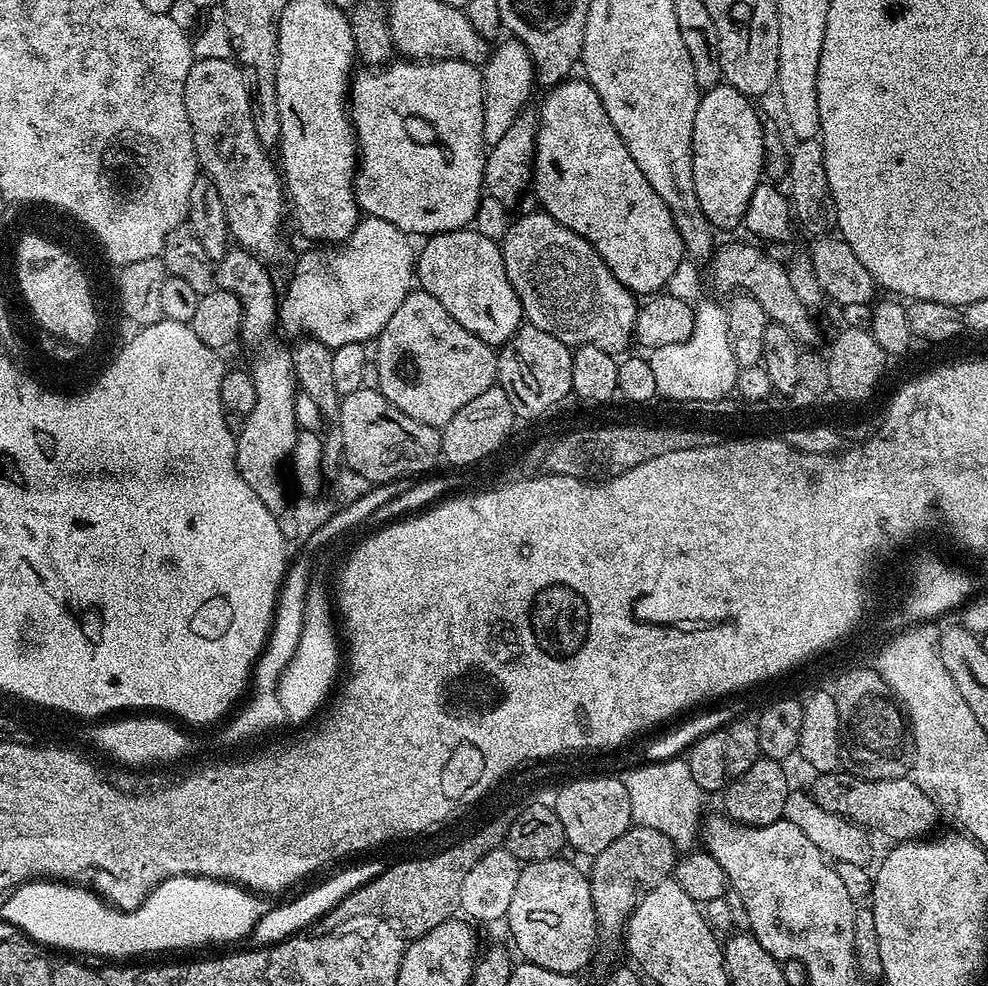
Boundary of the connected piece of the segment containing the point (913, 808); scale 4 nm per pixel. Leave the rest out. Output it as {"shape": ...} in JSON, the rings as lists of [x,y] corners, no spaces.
{"shape":[[[847,770],[822,772],[815,777],[810,793],[817,804],[834,815],[842,816],[865,829],[877,828],[892,842],[919,840],[927,837],[936,824],[938,809],[929,796],[922,794],[908,776],[889,780],[862,780]]]}

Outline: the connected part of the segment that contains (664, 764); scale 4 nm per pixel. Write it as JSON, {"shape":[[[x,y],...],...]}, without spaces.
{"shape":[[[675,758],[658,762],[644,762],[641,768],[632,768],[622,776],[626,786],[626,794],[630,794],[630,814],[633,825],[650,827],[653,830],[675,834],[674,832],[692,832],[701,827],[702,815],[700,811],[704,808],[705,793],[701,792],[698,782],[690,774],[690,766],[687,759]]]}

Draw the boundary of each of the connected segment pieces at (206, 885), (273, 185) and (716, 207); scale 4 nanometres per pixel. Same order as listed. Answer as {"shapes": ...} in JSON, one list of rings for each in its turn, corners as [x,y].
{"shapes":[[[[175,876],[159,884],[142,902],[142,906],[138,906],[132,912],[120,911],[120,928],[116,928],[116,932],[120,932],[120,948],[128,948],[128,958],[140,958],[144,956],[140,948],[152,948],[156,954],[163,954],[163,952],[172,952],[175,948],[192,948],[195,944],[228,944],[231,940],[242,939],[243,936],[245,939],[251,937],[255,924],[268,912],[270,904],[269,901],[264,900],[267,899],[263,895],[241,888],[239,884],[229,884],[227,880],[211,880],[208,876]]],[[[232,58],[193,59],[190,74],[186,74],[184,97],[186,98],[186,118],[190,118],[190,130],[194,134],[196,162],[199,171],[203,175],[210,176],[214,186],[218,186],[222,206],[226,206],[229,237],[253,256],[269,258],[268,256],[278,255],[280,227],[284,224],[284,212],[286,216],[286,192],[282,187],[282,178],[273,159],[271,162],[268,158],[269,153],[258,142],[258,134],[254,134],[252,99],[244,69]]],[[[726,83],[707,89],[698,102],[698,114],[694,114],[694,138],[692,161],[694,162],[694,190],[698,194],[698,206],[712,223],[713,229],[740,228],[744,222],[746,206],[750,206],[750,194],[762,183],[764,172],[764,128],[751,99],[743,96]]]]}

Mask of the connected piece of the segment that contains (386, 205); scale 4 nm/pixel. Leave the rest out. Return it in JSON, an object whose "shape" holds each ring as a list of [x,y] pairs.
{"shape":[[[397,59],[387,66],[368,66],[357,71],[350,80],[350,115],[352,126],[356,129],[356,147],[358,163],[356,165],[356,204],[364,216],[382,218],[398,230],[407,232],[409,237],[427,238],[439,232],[453,232],[459,228],[467,228],[473,223],[479,202],[485,195],[484,190],[484,158],[486,145],[482,126],[484,125],[484,77],[481,69],[475,64],[467,64],[461,60],[409,60]]]}

